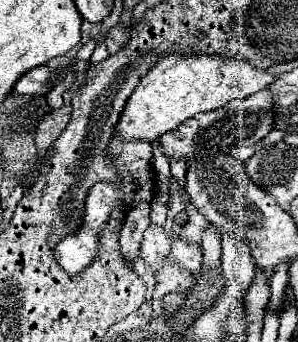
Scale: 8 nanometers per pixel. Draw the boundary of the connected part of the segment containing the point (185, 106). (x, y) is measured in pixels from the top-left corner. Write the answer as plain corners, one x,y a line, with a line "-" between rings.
163,55
159,63
141,77
139,85
127,99
115,125
115,133
121,141
153,143
193,115
219,109
233,99
247,99
267,89
273,81
275,77
251,67
251,63
247,63
241,55
231,59
221,59
217,55

